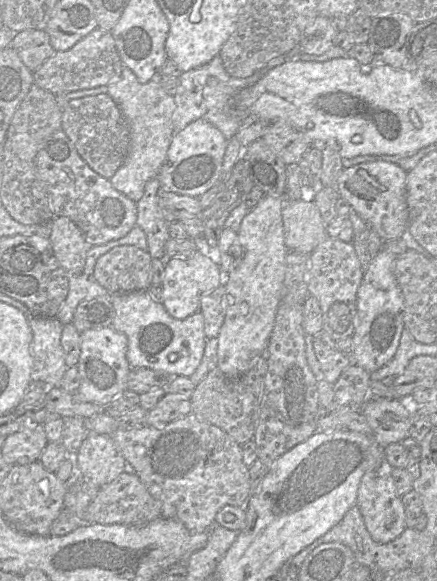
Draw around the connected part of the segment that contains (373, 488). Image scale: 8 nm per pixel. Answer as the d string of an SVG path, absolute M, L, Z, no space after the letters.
M384 463L376 470L366 472L361 478L356 506L362 515L366 529L375 542L388 543L396 539L406 528L401 496L397 495L394 482Z

